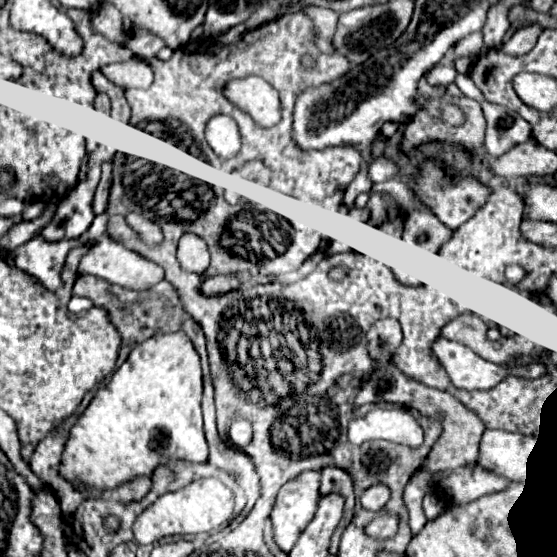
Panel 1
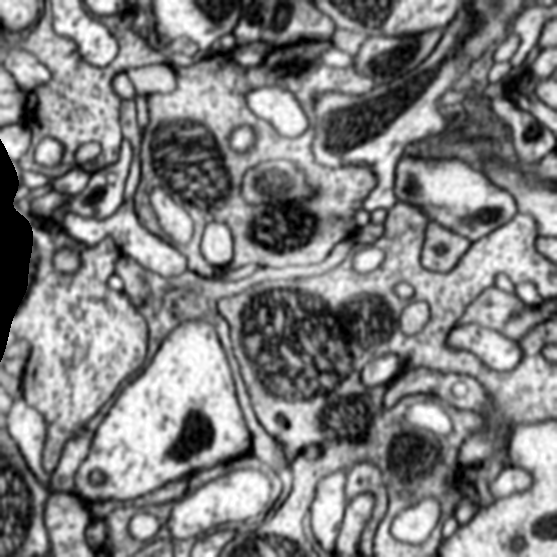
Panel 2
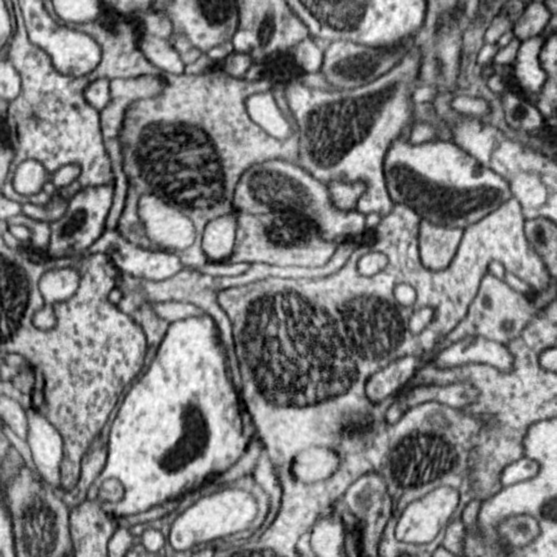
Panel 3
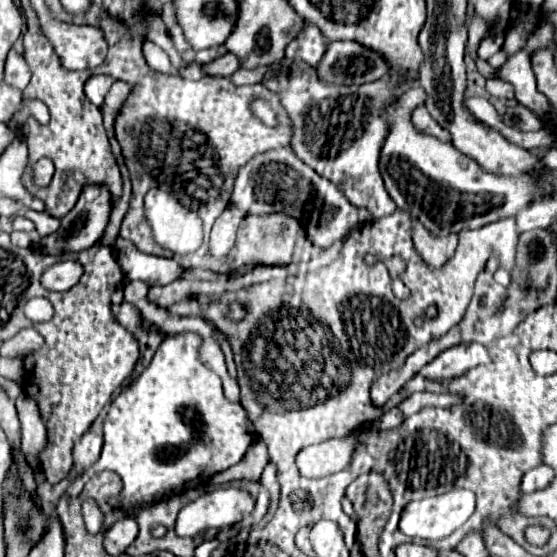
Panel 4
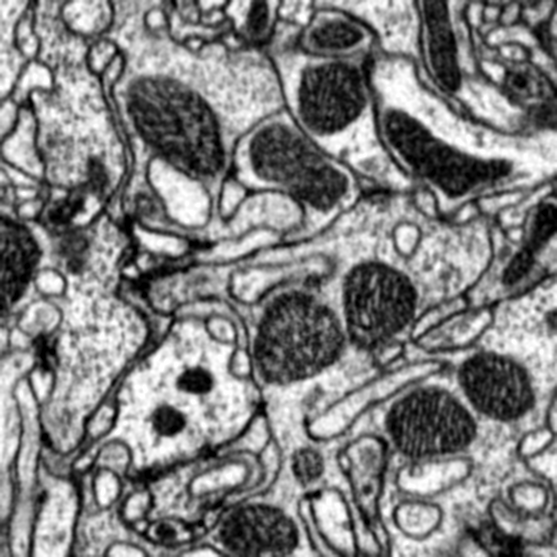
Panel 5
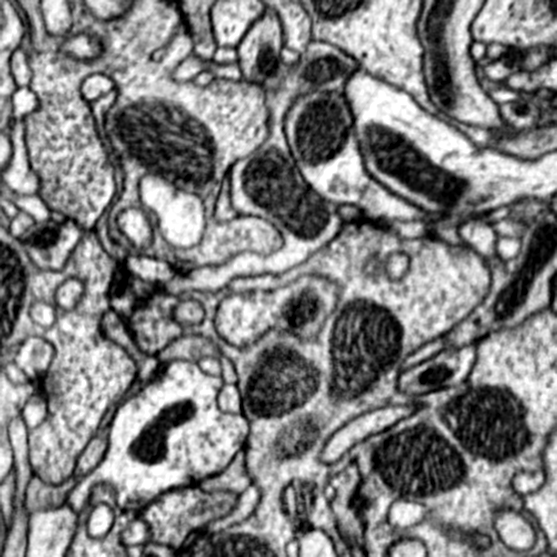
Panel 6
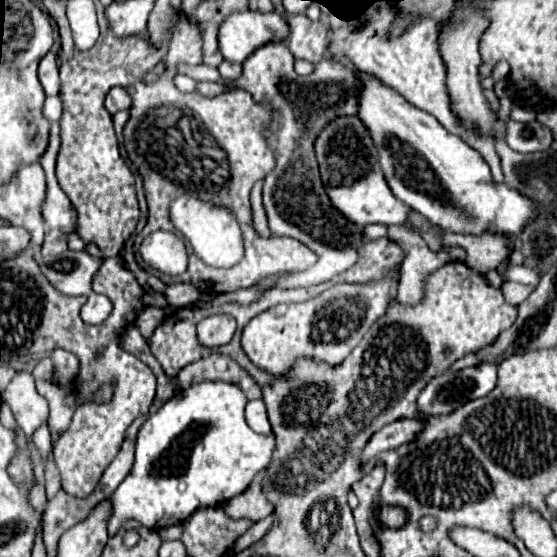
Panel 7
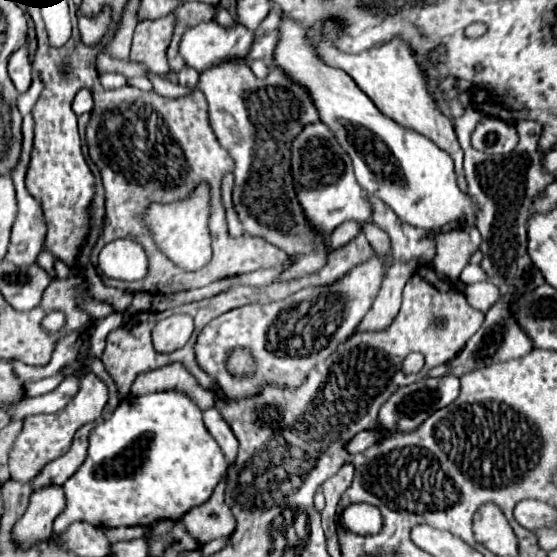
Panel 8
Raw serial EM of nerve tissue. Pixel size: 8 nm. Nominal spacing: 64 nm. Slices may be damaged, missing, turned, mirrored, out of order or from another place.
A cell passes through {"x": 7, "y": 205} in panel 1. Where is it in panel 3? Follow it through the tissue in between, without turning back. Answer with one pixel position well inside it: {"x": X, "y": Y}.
{"x": 4, "y": 208}

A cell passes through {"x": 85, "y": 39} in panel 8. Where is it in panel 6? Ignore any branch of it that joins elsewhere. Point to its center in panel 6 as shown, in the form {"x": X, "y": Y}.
{"x": 107, "y": 0}

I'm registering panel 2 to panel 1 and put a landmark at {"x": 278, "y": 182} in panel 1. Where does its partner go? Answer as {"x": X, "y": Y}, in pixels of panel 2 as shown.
{"x": 301, "y": 188}

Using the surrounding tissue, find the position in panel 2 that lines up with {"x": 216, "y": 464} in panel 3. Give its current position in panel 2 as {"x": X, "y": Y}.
{"x": 222, "y": 454}

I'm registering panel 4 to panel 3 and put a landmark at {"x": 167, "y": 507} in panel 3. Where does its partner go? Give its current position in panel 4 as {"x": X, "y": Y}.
{"x": 172, "y": 496}

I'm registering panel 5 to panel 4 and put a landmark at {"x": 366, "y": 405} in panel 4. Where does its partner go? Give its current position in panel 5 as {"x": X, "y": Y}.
{"x": 368, "y": 372}

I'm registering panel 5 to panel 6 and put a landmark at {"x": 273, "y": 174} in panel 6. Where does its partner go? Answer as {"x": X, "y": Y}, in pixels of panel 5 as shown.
{"x": 281, "y": 147}

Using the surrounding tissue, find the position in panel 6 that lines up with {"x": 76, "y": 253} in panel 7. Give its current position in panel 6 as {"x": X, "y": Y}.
{"x": 47, "y": 226}

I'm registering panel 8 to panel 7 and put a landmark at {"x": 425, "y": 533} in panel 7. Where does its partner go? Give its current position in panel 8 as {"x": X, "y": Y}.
{"x": 394, "y": 537}

